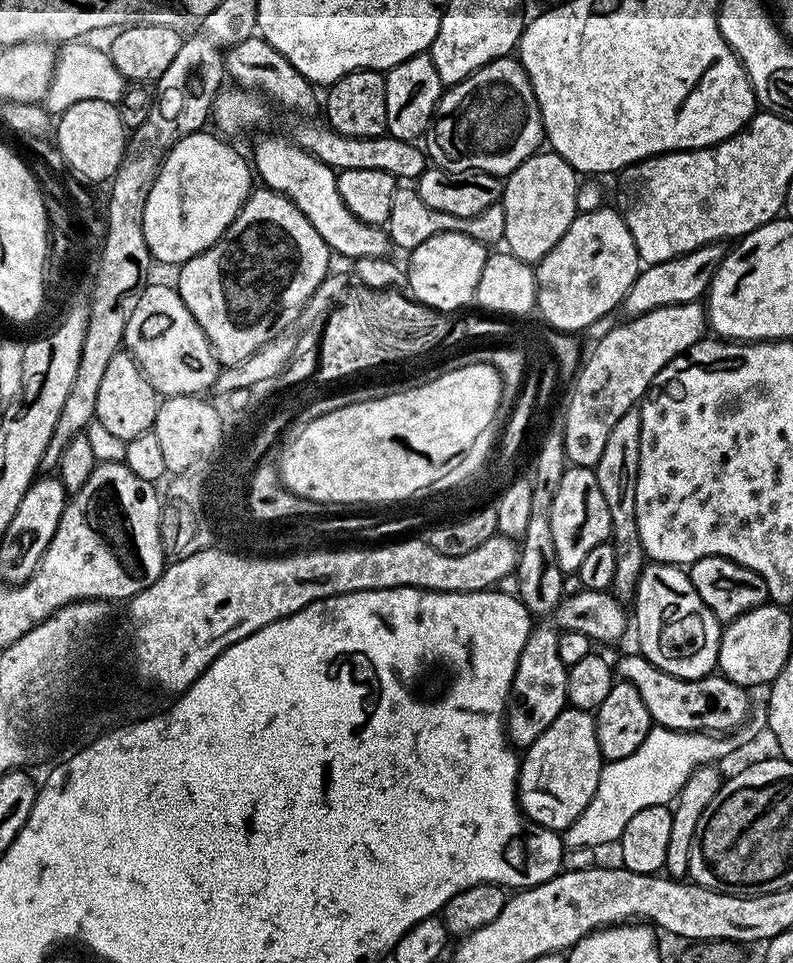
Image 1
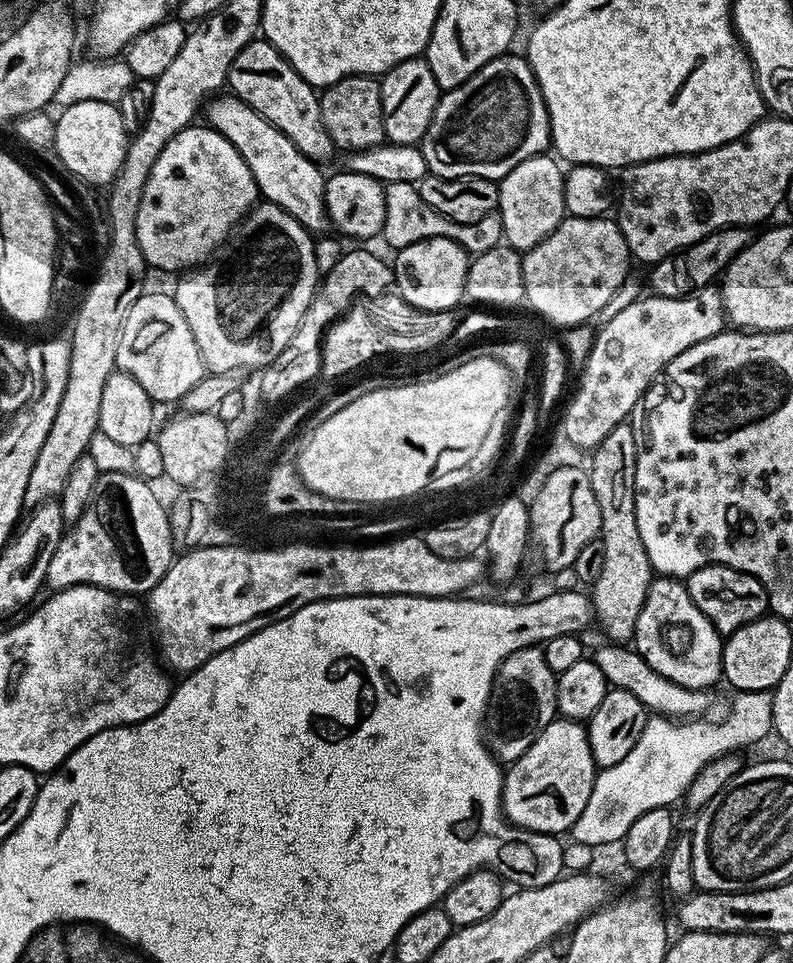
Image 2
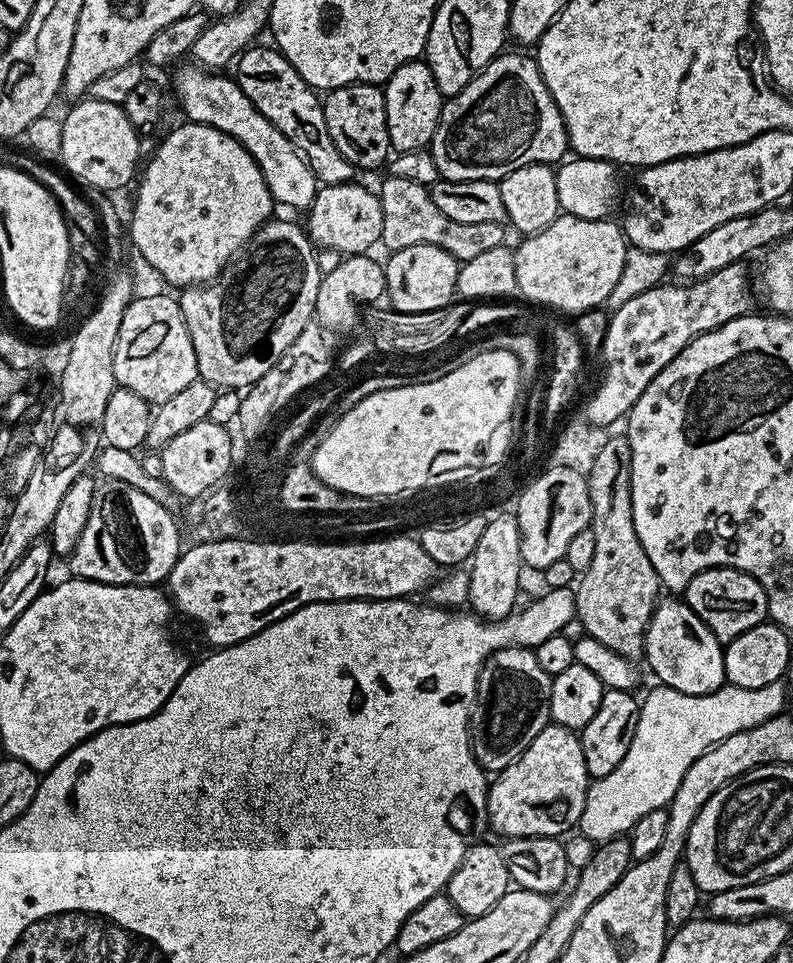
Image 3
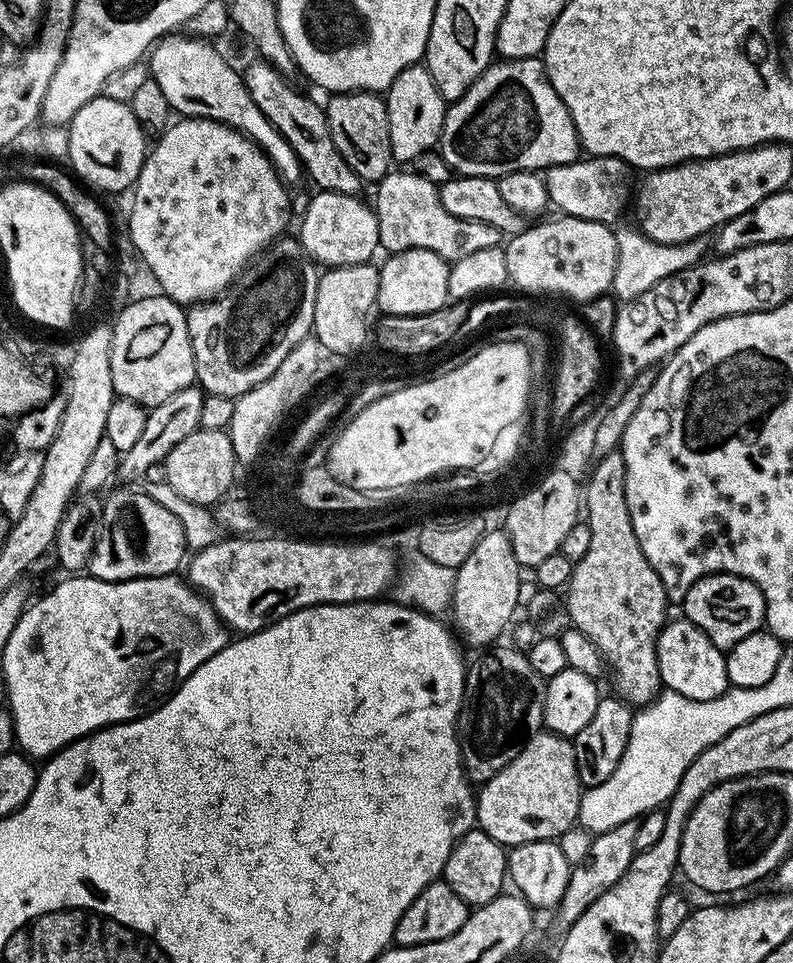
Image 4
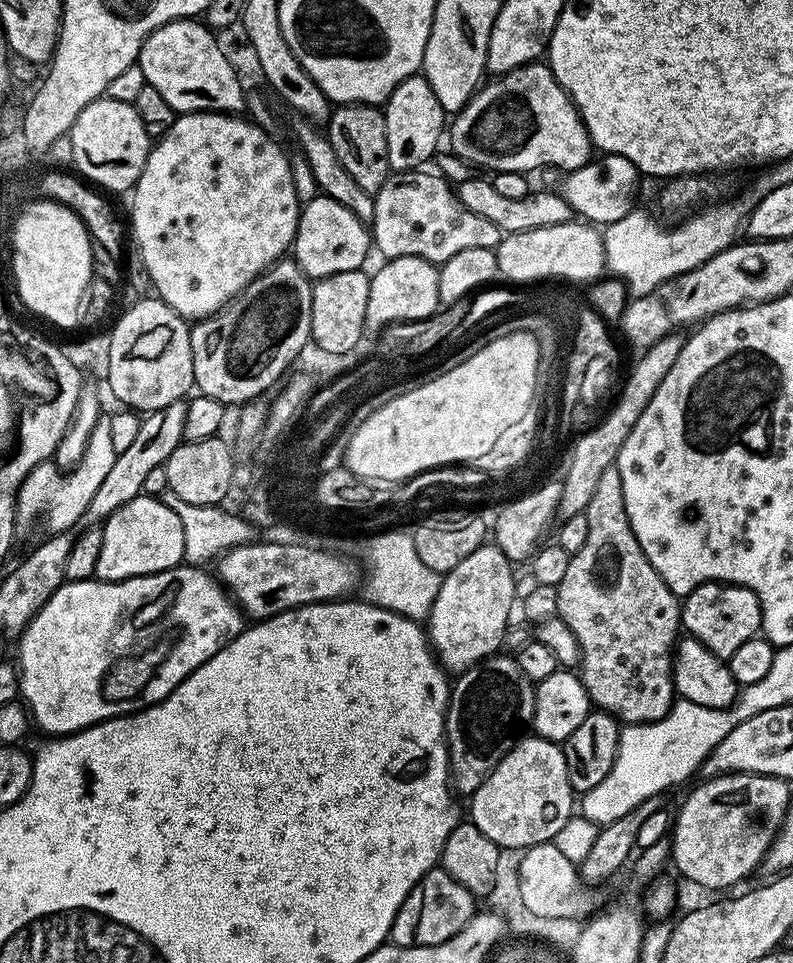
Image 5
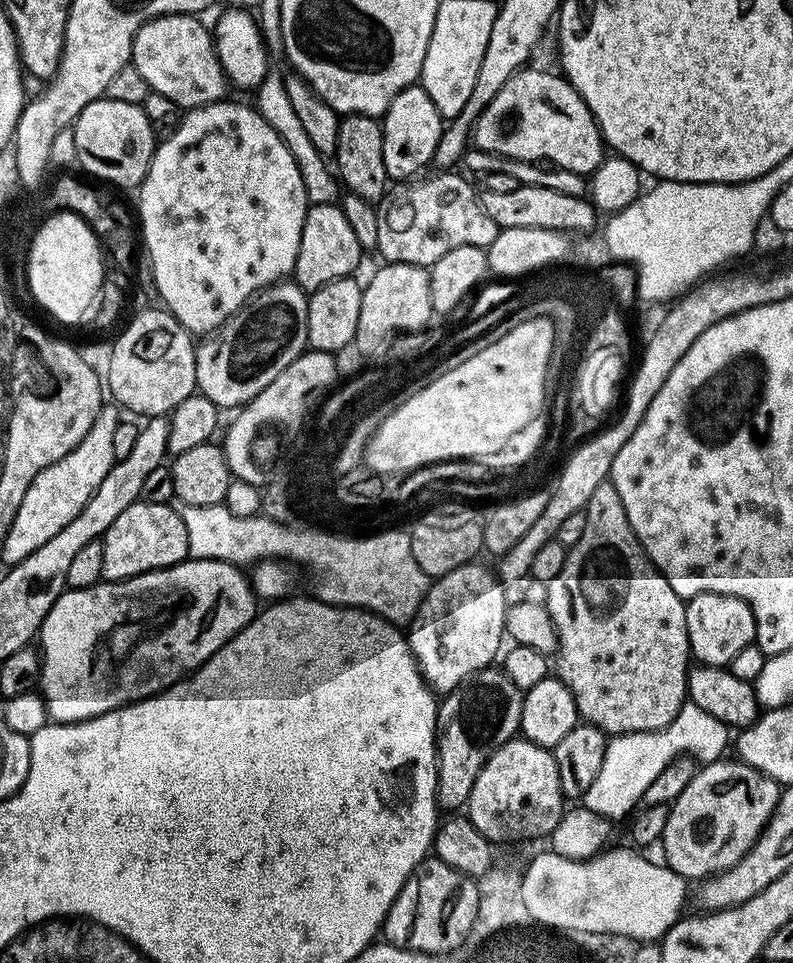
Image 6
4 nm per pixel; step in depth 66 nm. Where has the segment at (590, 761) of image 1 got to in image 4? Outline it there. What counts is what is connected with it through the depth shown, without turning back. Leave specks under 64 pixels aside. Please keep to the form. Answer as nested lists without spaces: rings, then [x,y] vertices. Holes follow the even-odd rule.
[[[541,730],[528,739],[514,762],[498,770],[479,789],[476,822],[490,838],[505,846],[556,840],[577,823],[581,795],[571,739]]]

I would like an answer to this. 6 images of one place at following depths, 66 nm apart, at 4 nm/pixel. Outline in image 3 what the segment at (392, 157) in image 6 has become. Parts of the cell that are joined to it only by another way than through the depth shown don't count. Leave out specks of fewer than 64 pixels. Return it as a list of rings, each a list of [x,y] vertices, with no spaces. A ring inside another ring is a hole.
[[[419,59],[398,66],[398,70],[394,70],[392,77],[383,85],[383,89],[386,98],[386,126],[390,130],[393,149],[397,153],[427,149],[434,138],[434,130],[438,126],[440,111],[445,102],[427,63]]]

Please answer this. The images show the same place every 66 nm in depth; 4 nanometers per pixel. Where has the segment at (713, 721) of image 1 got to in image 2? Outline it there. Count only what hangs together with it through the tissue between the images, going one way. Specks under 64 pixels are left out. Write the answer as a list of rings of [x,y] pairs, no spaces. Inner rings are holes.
[[[604,642],[594,653],[594,659],[611,687],[634,694],[634,698],[638,698],[638,702],[642,702],[649,713],[667,714],[672,718],[692,718],[697,714],[707,713],[704,711],[712,704],[711,691],[687,688],[670,682],[670,678],[658,674],[658,670],[651,668],[636,652],[635,647],[625,646],[620,642]]]

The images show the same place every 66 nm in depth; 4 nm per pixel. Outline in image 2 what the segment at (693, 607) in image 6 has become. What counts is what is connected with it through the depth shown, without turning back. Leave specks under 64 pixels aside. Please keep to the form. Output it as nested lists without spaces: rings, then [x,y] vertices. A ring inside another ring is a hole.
[[[708,564],[705,568],[699,568],[697,572],[686,577],[686,583],[694,606],[698,606],[702,614],[706,614],[706,618],[721,637],[731,636],[742,626],[754,622],[769,611],[768,591],[764,589],[762,582],[725,564]]]

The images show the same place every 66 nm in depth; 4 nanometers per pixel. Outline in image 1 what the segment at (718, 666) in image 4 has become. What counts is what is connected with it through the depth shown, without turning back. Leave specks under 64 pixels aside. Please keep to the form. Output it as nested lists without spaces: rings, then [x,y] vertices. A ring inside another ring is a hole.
[[[645,563],[634,593],[634,632],[642,655],[658,670],[674,674],[674,678],[697,680],[717,671],[721,621],[698,598],[691,575],[678,564]]]

